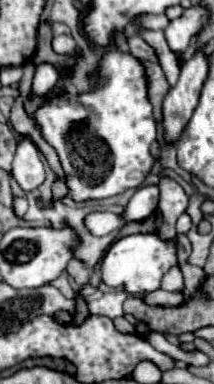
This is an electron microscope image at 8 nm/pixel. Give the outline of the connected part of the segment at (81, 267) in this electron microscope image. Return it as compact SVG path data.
M73 258L73 260L69 262L67 272L75 278L75 282L77 282L79 286L87 284L87 282L89 282L89 276L91 276L91 270L85 266L85 262L81 262L81 260L77 260L77 258Z

